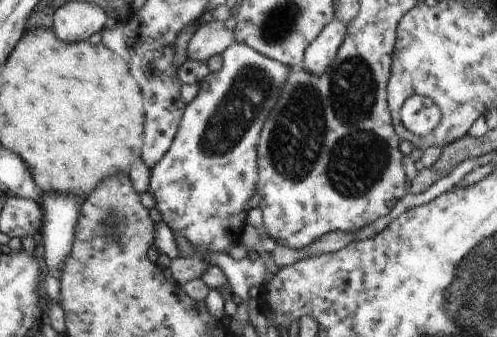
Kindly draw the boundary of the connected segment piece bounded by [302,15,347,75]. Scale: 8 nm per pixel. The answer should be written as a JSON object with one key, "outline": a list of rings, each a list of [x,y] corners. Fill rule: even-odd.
{"outline":[[[332,16],[331,22],[322,28],[317,38],[306,48],[303,65],[307,72],[320,75],[329,68],[347,36],[347,25]]]}

